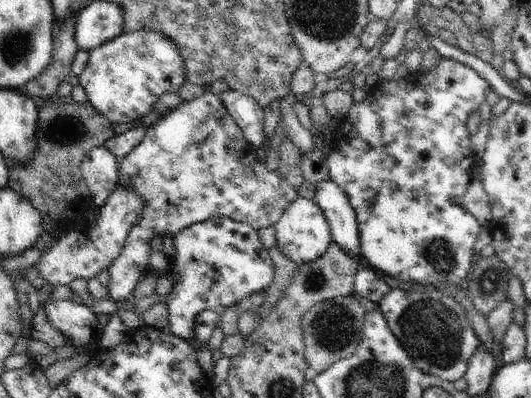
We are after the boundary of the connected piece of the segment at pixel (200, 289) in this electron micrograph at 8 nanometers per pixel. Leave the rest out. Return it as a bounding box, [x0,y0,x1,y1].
[167,217,273,344]

